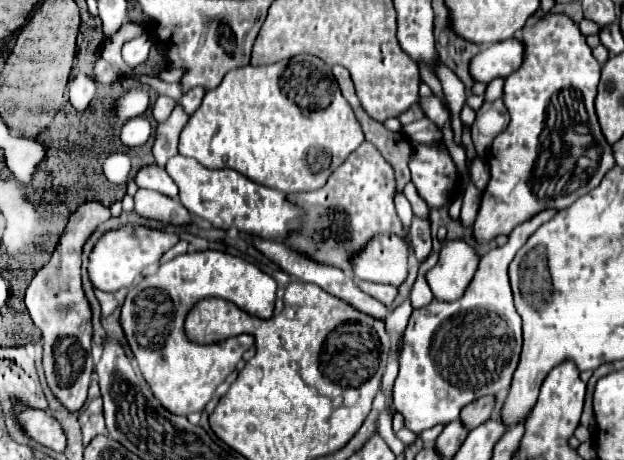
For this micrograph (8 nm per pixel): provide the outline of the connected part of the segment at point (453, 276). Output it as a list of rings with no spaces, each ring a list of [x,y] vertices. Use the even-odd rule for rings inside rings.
[[[464,238],[446,240],[440,248],[436,266],[426,274],[428,286],[438,300],[456,300],[470,284],[480,256],[474,244]]]

